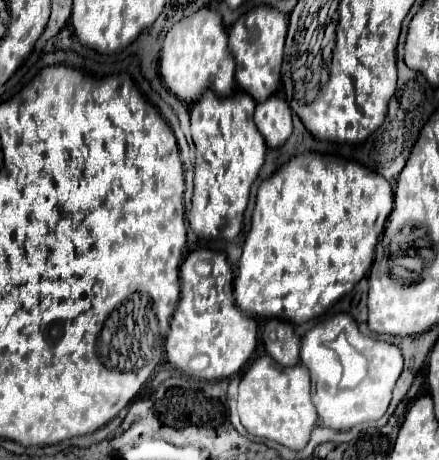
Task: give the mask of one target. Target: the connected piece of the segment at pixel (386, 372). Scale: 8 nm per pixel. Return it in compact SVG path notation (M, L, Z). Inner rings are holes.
M338 313L336 317L332 317L328 321L332 321L332 323L324 323L324 325L310 329L302 337L302 347L300 347L300 359L310 369L310 375L312 375L312 403L318 411L318 423L322 423L330 429L336 429L336 431L344 431L344 429L352 429L360 423L378 421L386 413L390 399L392 399L394 383L402 373L402 365L404 365L402 349L392 343L386 343L386 341L376 341L376 339L364 337L358 331L354 317L348 313ZM338 333L346 333L348 337L354 337L354 343L352 343L354 349L360 351L368 359L366 379L356 389L338 387L340 371L338 371L338 363L336 363L336 353L326 347L328 341L320 339L320 337L338 337Z

